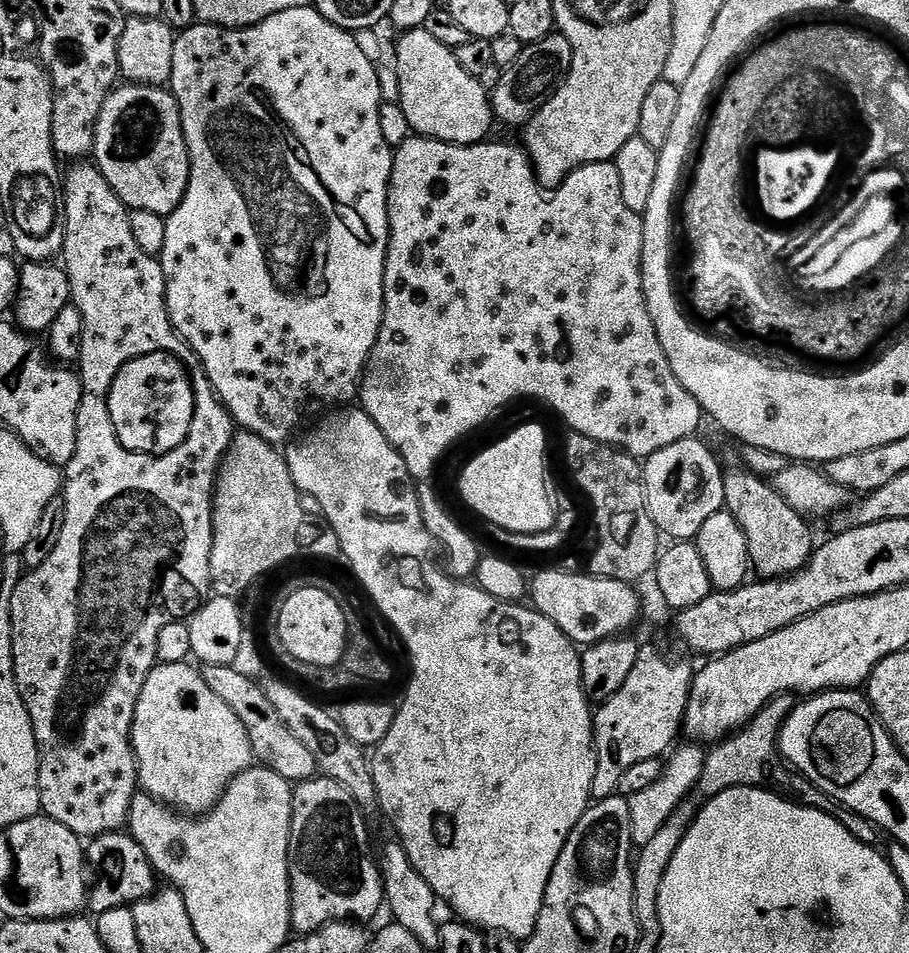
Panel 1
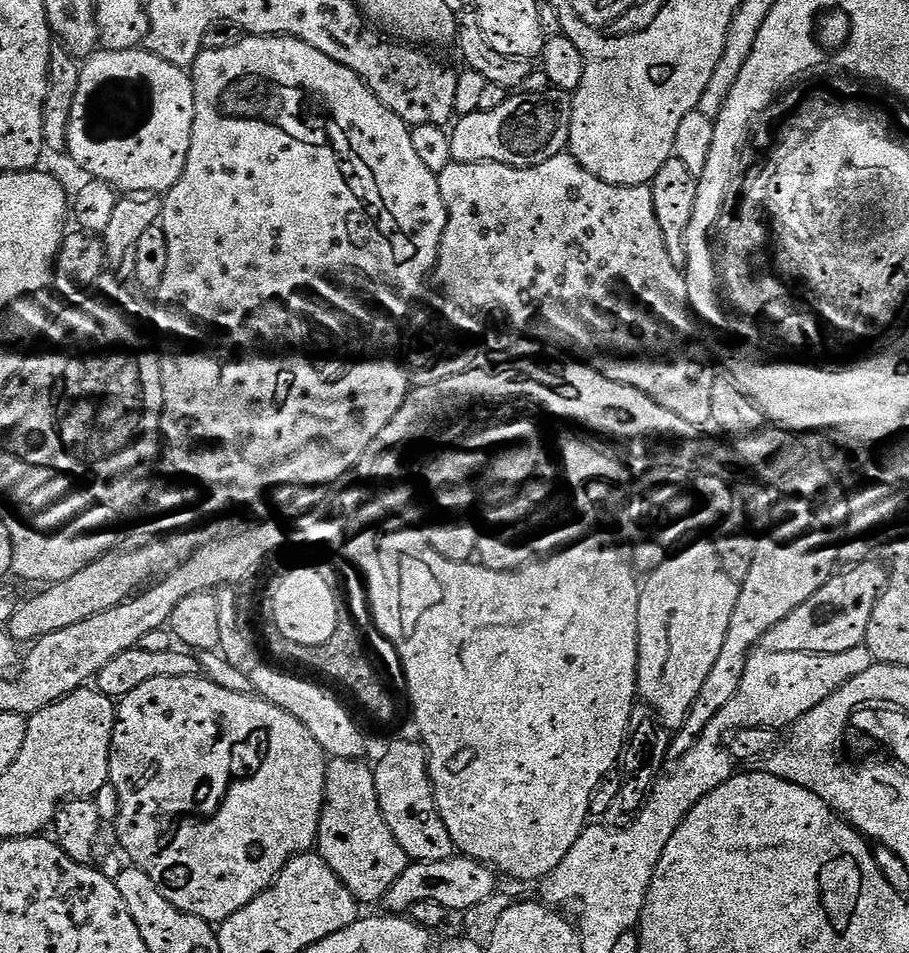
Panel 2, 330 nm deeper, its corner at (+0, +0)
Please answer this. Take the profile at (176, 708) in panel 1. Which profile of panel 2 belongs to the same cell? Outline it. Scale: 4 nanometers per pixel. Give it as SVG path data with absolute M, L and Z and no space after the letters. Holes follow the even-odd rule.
M203 675L190 678L154 678L151 682L138 686L138 690L130 690L130 694L119 701L116 725L112 731L108 778L114 790L118 790L118 814L114 827L116 840L120 843L119 851L125 857L128 855L132 859L129 861L147 874L150 882L158 886L166 902L194 918L202 918L208 924L219 926L226 918L238 914L242 906L258 898L258 894L271 888L292 856L313 851L320 811L324 805L326 757L318 742L314 742L314 734L310 734L310 730L306 730L306 726L302 726L302 722L298 722L294 714L286 714L286 710L266 703L255 694L247 696L234 694L234 690L222 690L222 686L214 686L214 682L204 679Z

